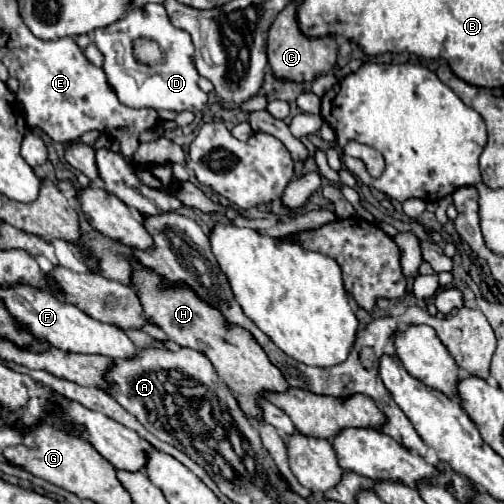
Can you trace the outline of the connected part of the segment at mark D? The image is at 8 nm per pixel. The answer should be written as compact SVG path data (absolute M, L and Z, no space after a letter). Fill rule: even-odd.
M147 3L143 9L129 9L129 13L123 19L119 19L117 23L113 23L105 29L93 31L91 41L101 51L103 59L105 59L103 71L107 75L107 81L123 105L133 107L133 109L141 109L141 107L173 109L177 113L205 111L207 93L203 93L199 89L199 71L197 71L197 67L193 67L193 43L185 31L181 31L181 29L173 27L173 23L169 23L169 17L167 17L163 5ZM139 37L155 39L163 47L163 51L133 51L133 57L139 63L151 65L145 69L145 75L141 75L141 79L127 75L125 69L115 61L115 51L113 51L115 43L131 43L133 45L133 41ZM165 55L167 55L167 61L165 61ZM153 63L163 63L163 65L153 65Z

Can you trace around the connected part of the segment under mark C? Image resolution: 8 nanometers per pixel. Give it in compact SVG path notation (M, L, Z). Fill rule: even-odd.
M289 3L273 21L269 29L269 39L267 39L267 59L273 75L277 79L287 79L287 81L297 81L297 83L311 83L319 75L325 75L333 69L337 61L337 51L335 51L335 39L333 37L323 37L323 39L309 39L299 31L297 17L295 17L295 3Z

